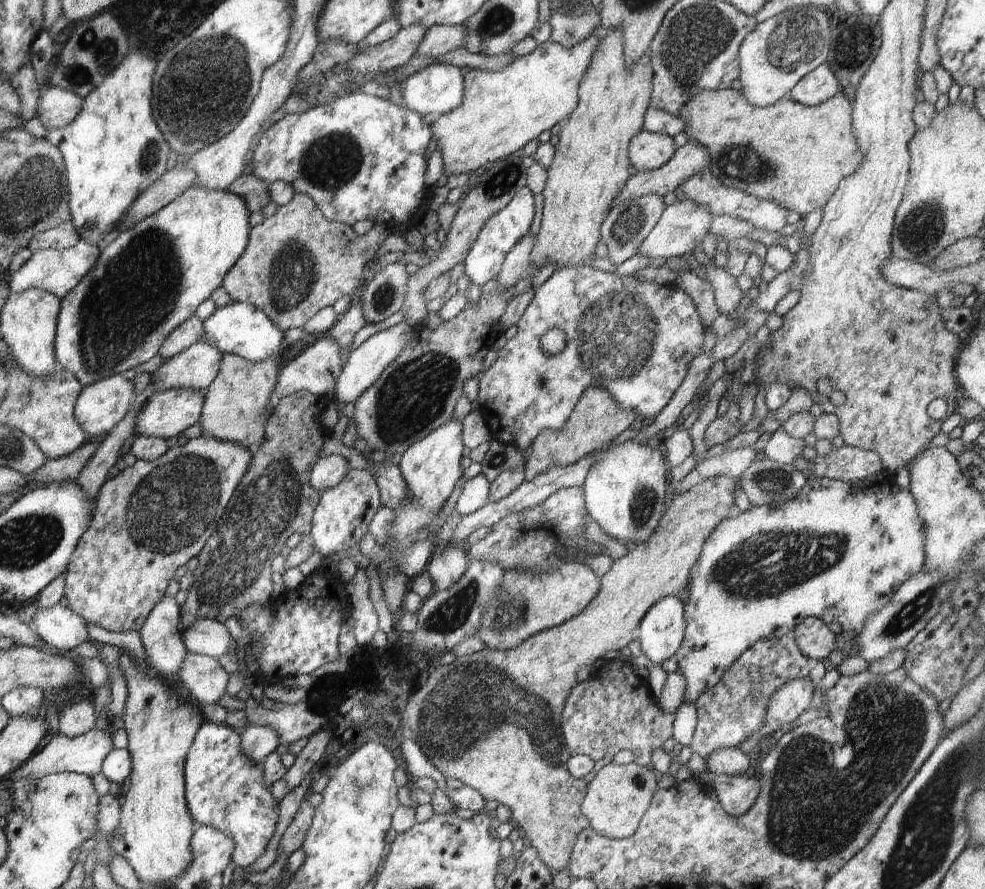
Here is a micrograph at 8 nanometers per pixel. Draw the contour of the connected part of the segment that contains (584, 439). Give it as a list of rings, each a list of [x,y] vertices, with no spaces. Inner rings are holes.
[[[590,386],[579,398],[572,414],[568,417],[564,428],[560,430],[542,430],[532,446],[527,451],[524,464],[525,481],[531,481],[556,466],[568,466],[578,462],[581,458],[593,455],[598,448],[614,442],[624,430],[630,428],[630,424],[637,418],[634,410],[622,408],[610,396],[608,390],[600,386]]]

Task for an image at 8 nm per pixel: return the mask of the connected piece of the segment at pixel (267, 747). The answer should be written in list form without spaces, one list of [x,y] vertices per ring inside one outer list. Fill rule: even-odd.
[[[270,726],[244,727],[240,730],[240,736],[240,748],[244,756],[248,756],[248,760],[258,765],[262,765],[268,754],[272,754],[280,745],[276,730]]]

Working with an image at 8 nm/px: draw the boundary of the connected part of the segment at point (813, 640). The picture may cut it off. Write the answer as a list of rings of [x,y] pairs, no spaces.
[[[806,617],[798,625],[796,625],[792,631],[788,633],[796,641],[796,646],[800,649],[800,652],[812,660],[822,661],[826,656],[830,656],[834,650],[836,650],[836,636],[830,630],[823,620],[816,617]]]

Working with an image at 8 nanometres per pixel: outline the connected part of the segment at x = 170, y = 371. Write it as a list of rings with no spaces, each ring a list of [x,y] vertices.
[[[198,341],[149,374],[149,384],[154,384],[157,391],[173,388],[206,390],[218,374],[222,356],[218,348]]]

